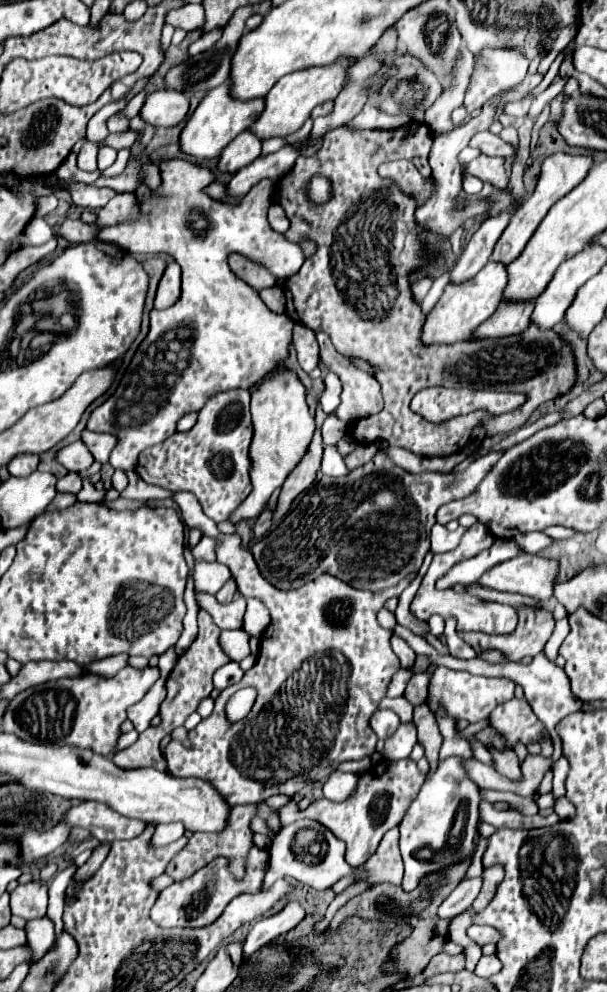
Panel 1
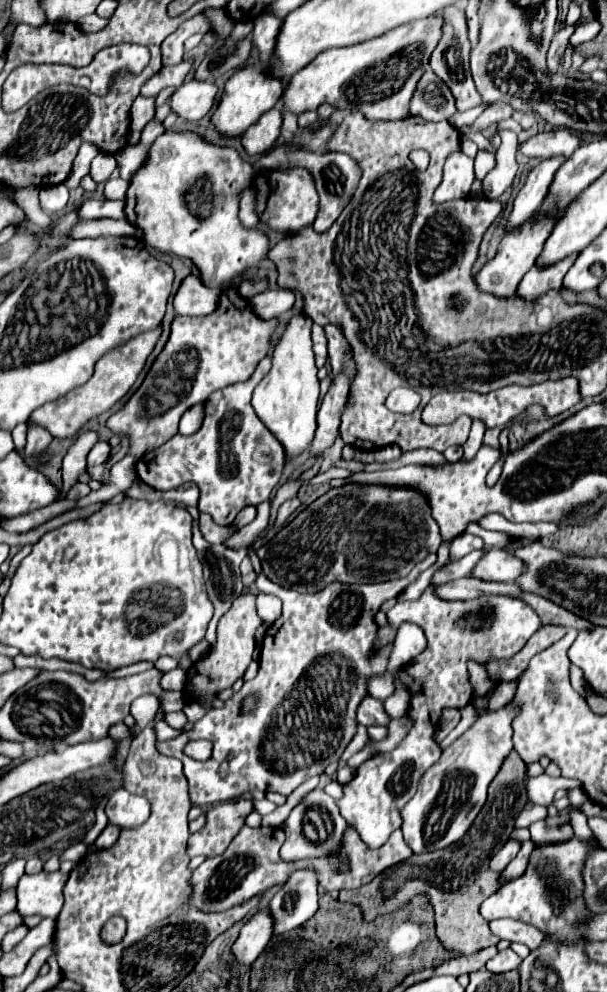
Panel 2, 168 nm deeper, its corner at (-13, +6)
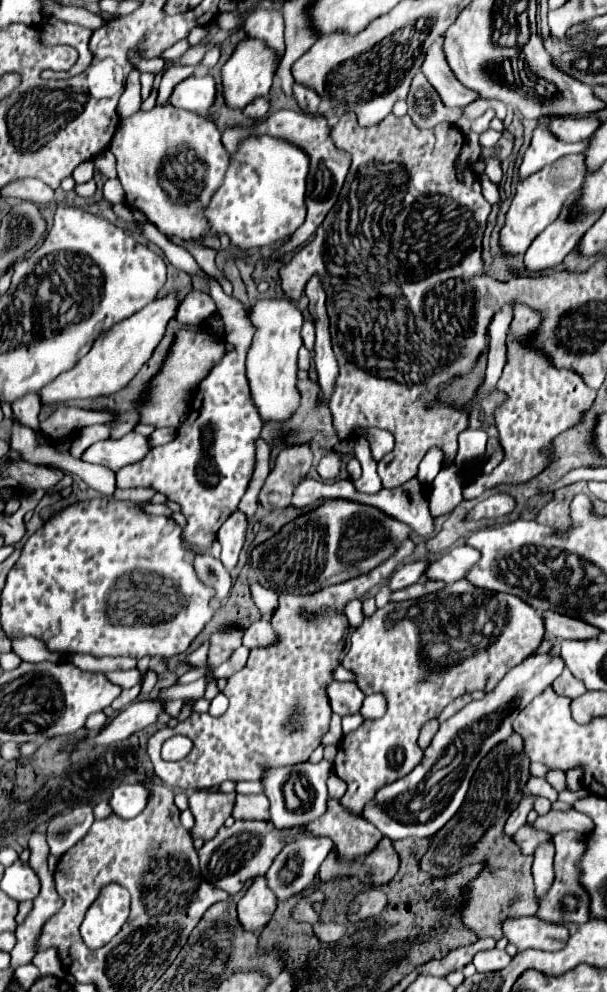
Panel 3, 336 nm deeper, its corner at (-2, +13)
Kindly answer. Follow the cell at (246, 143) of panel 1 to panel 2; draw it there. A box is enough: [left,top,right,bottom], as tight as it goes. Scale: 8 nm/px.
[242,107,282,155]

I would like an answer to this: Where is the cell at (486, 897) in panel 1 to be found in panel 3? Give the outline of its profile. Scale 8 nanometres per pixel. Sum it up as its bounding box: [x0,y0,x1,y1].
[515,824,553,854]

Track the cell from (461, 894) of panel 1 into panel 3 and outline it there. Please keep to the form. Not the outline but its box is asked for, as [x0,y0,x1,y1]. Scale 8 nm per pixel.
[505,796,535,836]

